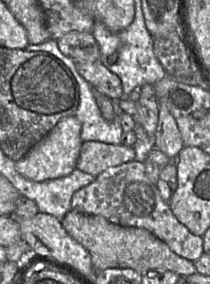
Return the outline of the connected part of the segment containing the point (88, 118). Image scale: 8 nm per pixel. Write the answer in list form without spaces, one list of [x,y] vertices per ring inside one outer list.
[[[79,74],[79,105],[75,117],[81,122],[81,140],[99,141],[106,144],[121,144],[124,131],[120,116],[107,121],[101,114],[92,93],[92,86]]]

